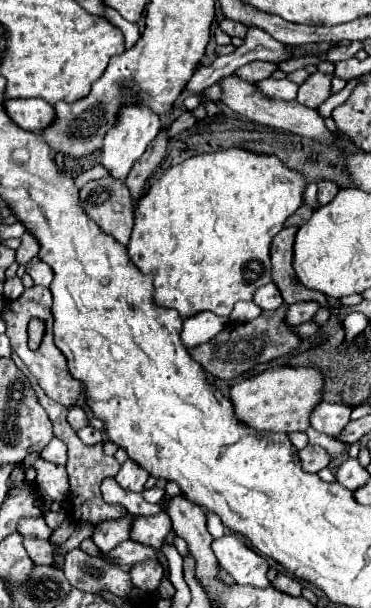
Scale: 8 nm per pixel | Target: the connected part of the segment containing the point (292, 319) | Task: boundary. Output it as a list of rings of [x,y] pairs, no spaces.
[[[309,302],[293,304],[293,306],[289,306],[289,310],[285,312],[285,324],[287,324],[287,326],[299,326],[299,324],[311,320],[317,310],[319,310],[319,308],[317,308],[315,304],[309,304]]]

